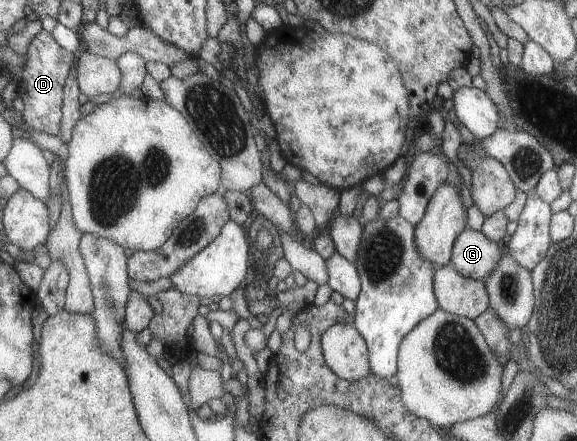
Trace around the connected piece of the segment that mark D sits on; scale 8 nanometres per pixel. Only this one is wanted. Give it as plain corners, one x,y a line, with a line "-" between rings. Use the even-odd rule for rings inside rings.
42,30
32,40
27,56
28,62
19,82
19,96
25,103
23,118
28,128
47,135
59,136
63,123
64,88
67,86
76,56
60,46
54,36
46,30

